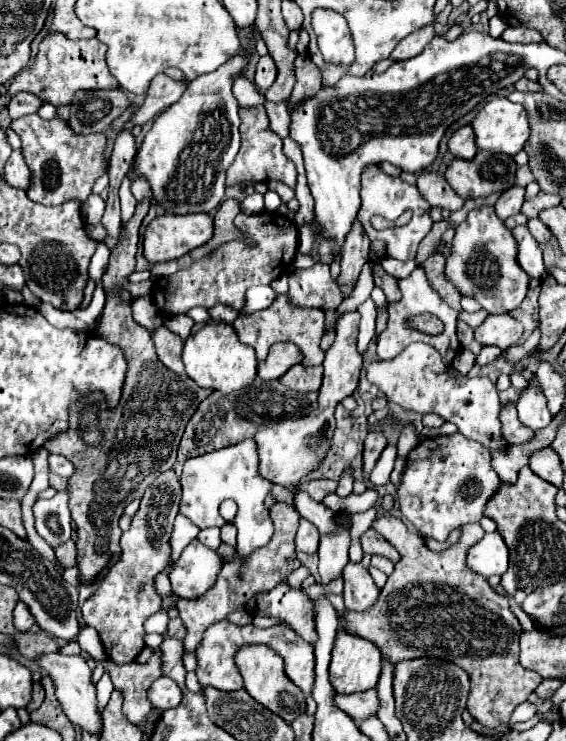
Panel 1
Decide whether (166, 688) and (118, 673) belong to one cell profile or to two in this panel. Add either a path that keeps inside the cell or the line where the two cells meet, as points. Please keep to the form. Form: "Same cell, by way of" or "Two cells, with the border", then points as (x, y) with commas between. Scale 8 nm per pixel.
Two cells, with the border (153, 707), (148, 697), (149, 688), (151, 688), (151, 684), (153, 684), (153, 682), (155, 682), (157, 678), (160, 678), (164, 675)

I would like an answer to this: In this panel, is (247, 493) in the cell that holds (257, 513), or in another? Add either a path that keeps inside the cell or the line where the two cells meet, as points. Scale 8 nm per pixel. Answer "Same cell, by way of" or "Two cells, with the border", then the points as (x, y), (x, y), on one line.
Same cell, by way of (257, 503)

